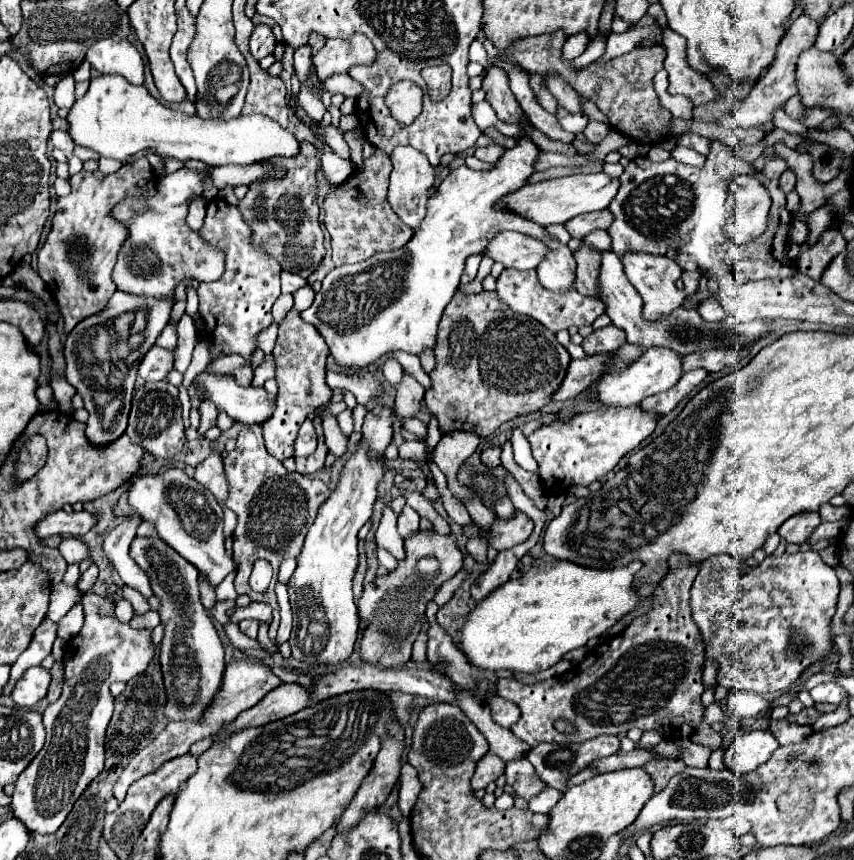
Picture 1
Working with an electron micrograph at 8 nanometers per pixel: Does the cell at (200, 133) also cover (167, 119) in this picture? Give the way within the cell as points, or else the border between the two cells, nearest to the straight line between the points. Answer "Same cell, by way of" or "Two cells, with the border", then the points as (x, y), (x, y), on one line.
Same cell, by way of (184, 132)

